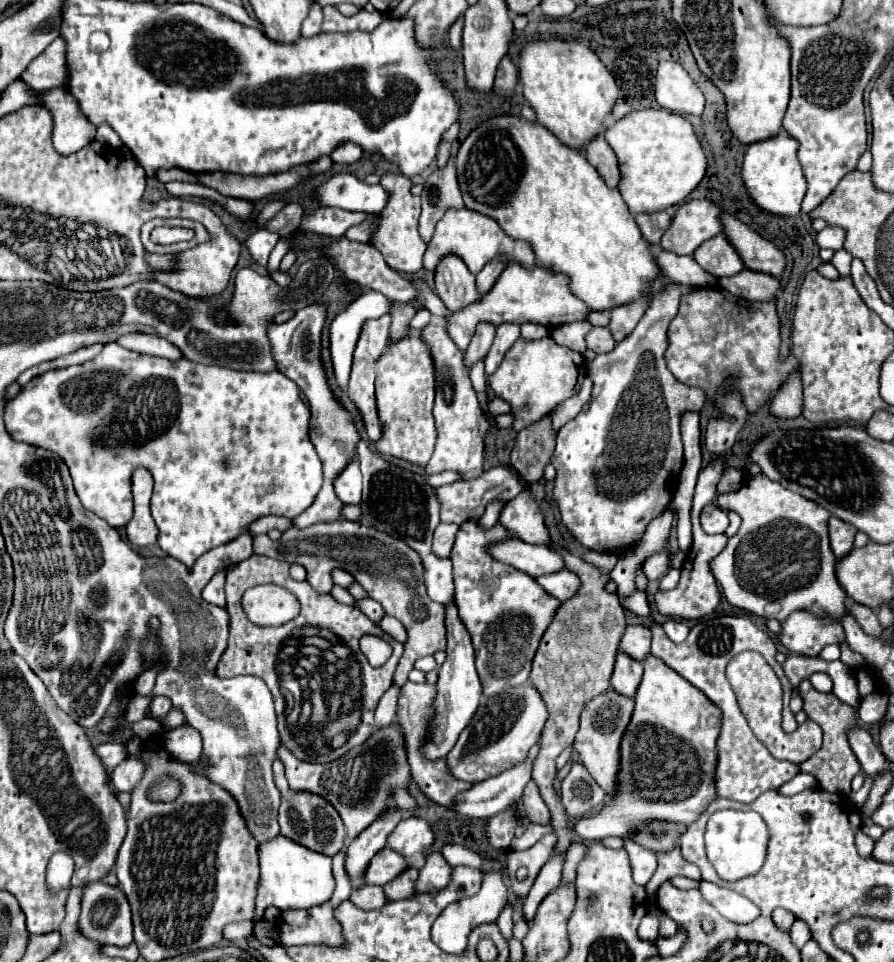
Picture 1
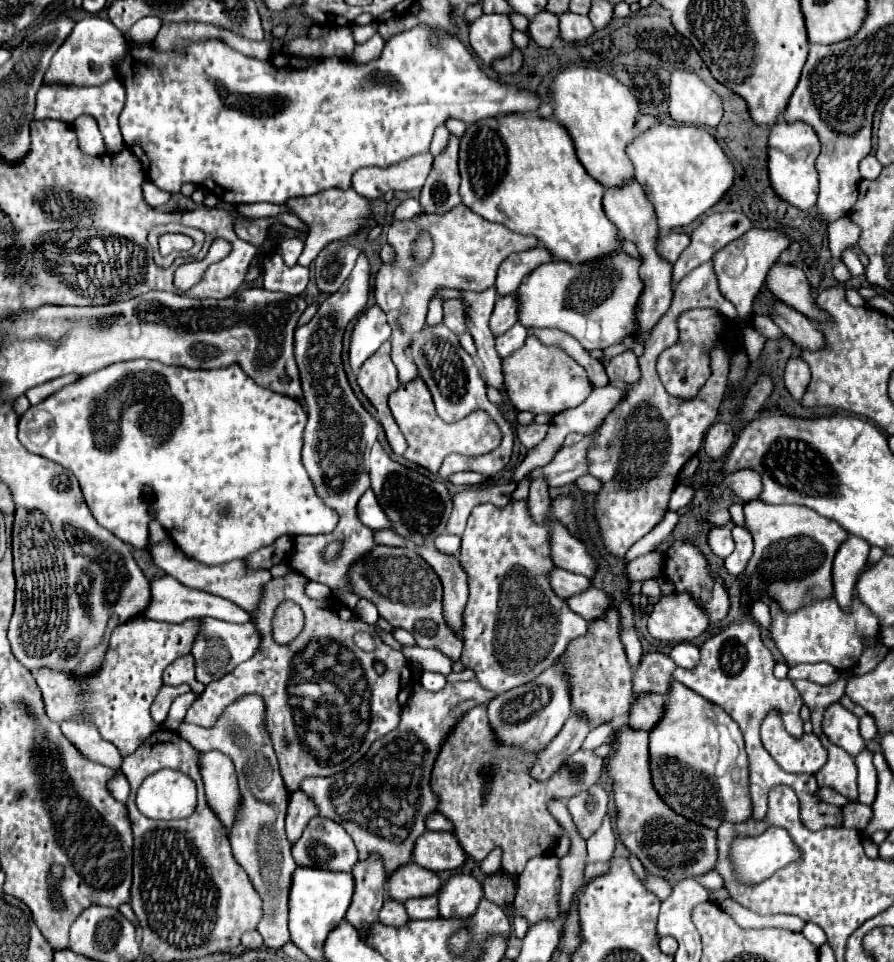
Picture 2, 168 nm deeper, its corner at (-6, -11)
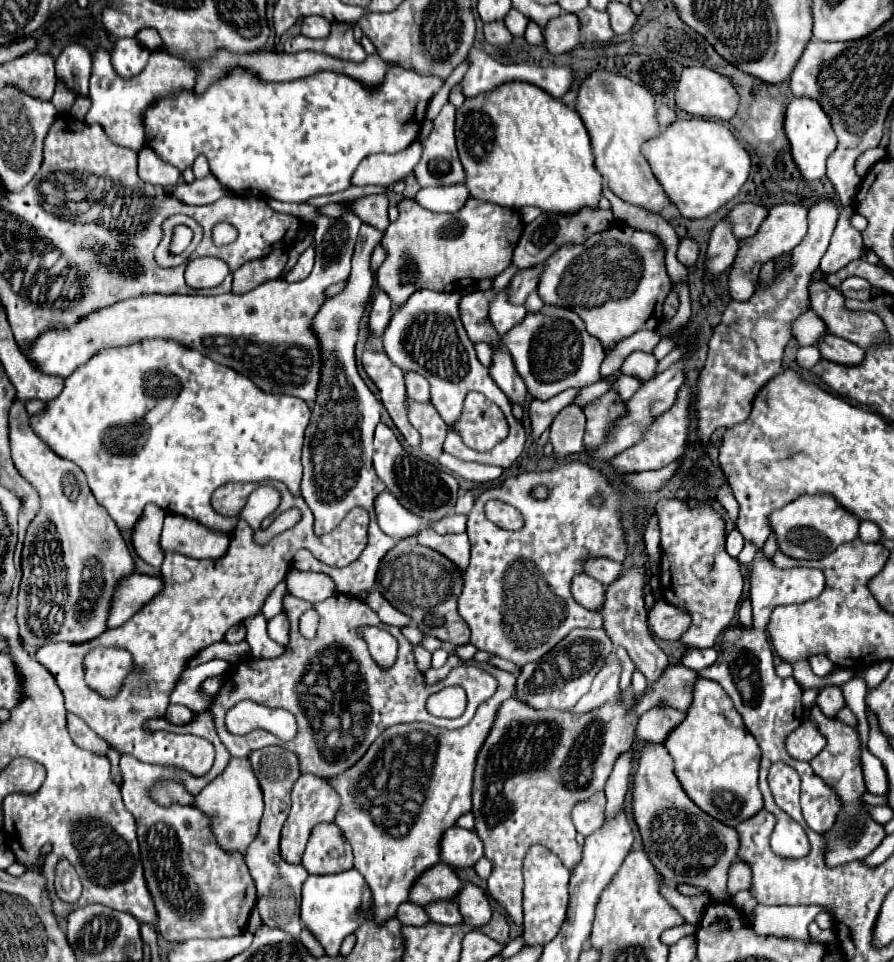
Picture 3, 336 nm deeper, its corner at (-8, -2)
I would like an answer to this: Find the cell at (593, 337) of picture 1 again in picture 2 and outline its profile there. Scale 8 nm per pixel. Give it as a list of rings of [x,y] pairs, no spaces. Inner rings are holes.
[[[626,350],[606,364],[606,374],[612,384],[632,384],[640,378],[638,358],[630,350]]]

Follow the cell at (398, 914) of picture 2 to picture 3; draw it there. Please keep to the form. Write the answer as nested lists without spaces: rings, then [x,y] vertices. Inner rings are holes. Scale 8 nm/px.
[[[402,903],[402,907],[398,907],[398,919],[402,921],[402,925],[416,925],[416,927],[422,927],[430,921],[424,907],[418,907],[414,903]]]

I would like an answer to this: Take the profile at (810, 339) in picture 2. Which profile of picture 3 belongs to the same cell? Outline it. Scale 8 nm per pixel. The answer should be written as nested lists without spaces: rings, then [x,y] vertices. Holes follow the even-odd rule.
[[[826,335],[826,339],[822,339],[822,343],[818,343],[818,349],[822,351],[822,357],[838,363],[838,365],[860,365],[864,363],[864,355],[866,351],[854,343],[848,343],[842,337],[836,335]]]

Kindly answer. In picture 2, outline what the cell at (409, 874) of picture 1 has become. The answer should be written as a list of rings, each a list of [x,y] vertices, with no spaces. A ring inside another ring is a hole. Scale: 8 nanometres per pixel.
[[[424,896],[424,898],[412,898],[404,902],[404,908],[408,912],[410,918],[414,920],[430,920],[430,918],[438,918],[438,898],[432,896]]]

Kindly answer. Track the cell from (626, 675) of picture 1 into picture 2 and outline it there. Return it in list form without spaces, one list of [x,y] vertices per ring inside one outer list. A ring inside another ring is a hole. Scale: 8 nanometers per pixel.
[[[642,694],[632,700],[628,724],[636,730],[652,730],[652,724],[660,718],[660,710],[664,708],[664,698],[660,694]]]

